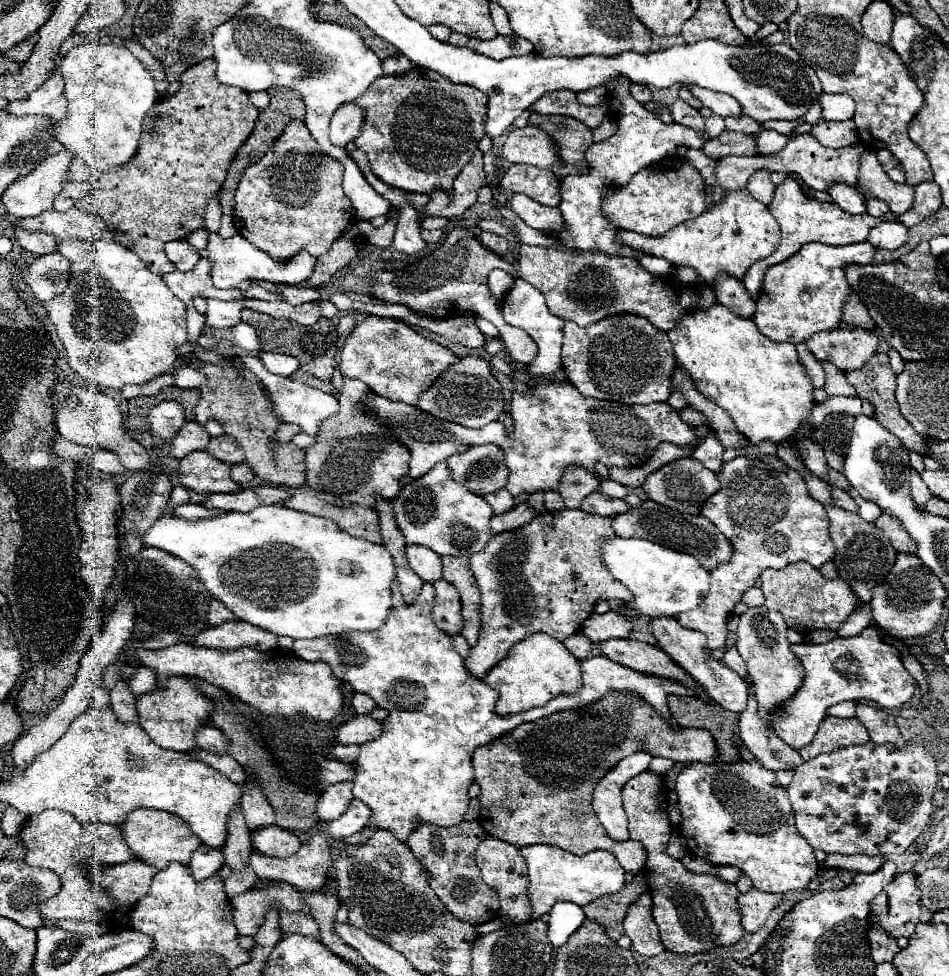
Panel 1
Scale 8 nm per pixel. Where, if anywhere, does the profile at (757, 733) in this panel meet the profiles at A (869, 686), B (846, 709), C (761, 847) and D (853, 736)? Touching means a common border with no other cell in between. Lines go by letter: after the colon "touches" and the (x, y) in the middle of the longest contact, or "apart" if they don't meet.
A: touches (784, 741)
B: apart
C: touches (764, 766)
D: touches (801, 756)

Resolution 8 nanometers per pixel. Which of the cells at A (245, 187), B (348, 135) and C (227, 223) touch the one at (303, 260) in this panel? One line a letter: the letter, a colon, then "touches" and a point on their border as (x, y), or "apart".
A: touches (270, 254)
B: apart
C: touches (226, 238)

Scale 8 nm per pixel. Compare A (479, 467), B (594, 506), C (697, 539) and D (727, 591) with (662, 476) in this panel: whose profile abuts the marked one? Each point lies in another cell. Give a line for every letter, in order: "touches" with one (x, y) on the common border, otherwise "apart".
A: apart
B: apart
C: touches (671, 507)
D: touches (713, 493)

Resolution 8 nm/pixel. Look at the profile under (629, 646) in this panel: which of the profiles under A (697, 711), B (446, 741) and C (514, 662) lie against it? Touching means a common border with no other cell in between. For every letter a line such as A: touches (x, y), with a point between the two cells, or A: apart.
A: touches (701, 699)
B: touches (649, 674)
C: apart

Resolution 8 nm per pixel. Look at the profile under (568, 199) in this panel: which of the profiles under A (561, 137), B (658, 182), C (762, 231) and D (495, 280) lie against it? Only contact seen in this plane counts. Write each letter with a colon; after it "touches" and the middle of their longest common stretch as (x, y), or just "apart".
A: touches (584, 154)
B: touches (621, 185)
C: touches (642, 252)
D: apart

